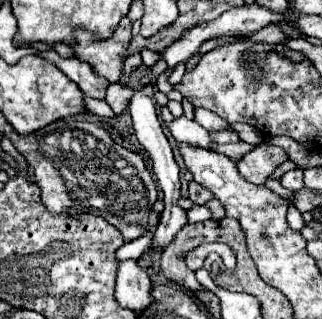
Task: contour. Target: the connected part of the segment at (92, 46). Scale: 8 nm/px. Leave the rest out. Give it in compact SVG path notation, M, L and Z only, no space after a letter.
M123 16L113 36L105 40L97 38L91 30L75 28L75 42L71 48L75 52L75 58L87 62L97 76L103 76L109 82L117 82L121 78L123 68L121 56L129 40L131 40L131 20L129 16Z

